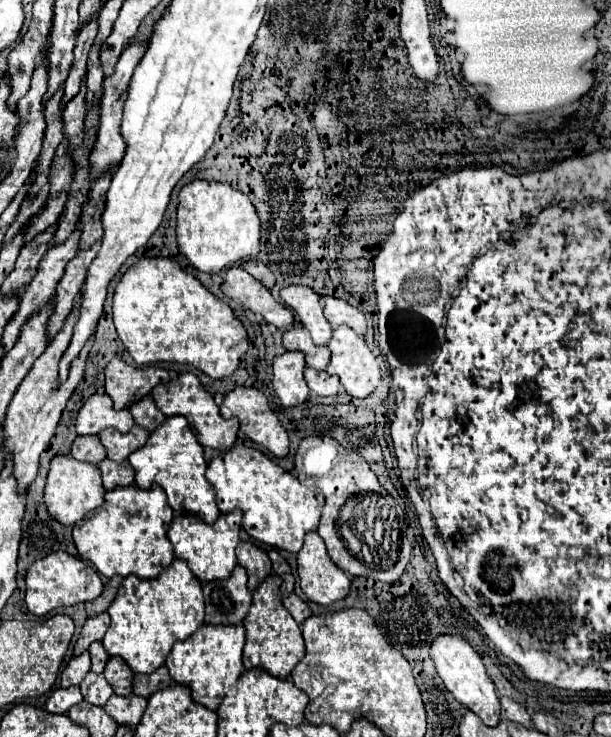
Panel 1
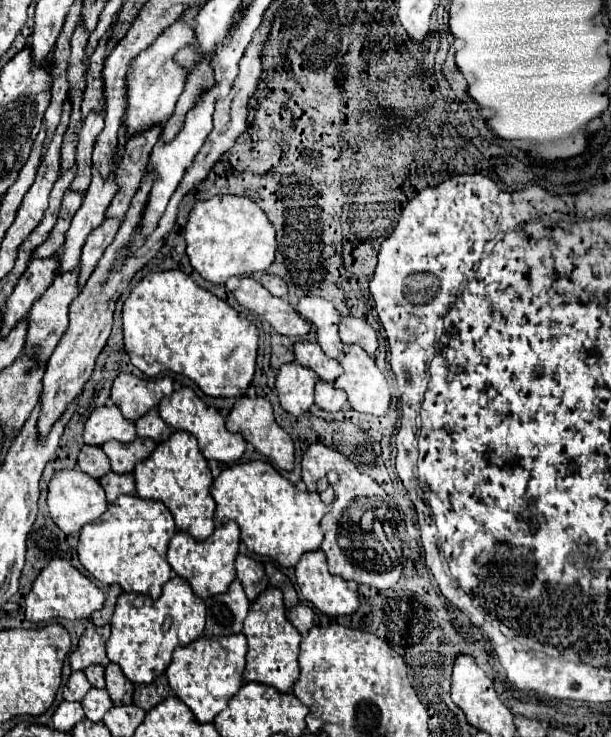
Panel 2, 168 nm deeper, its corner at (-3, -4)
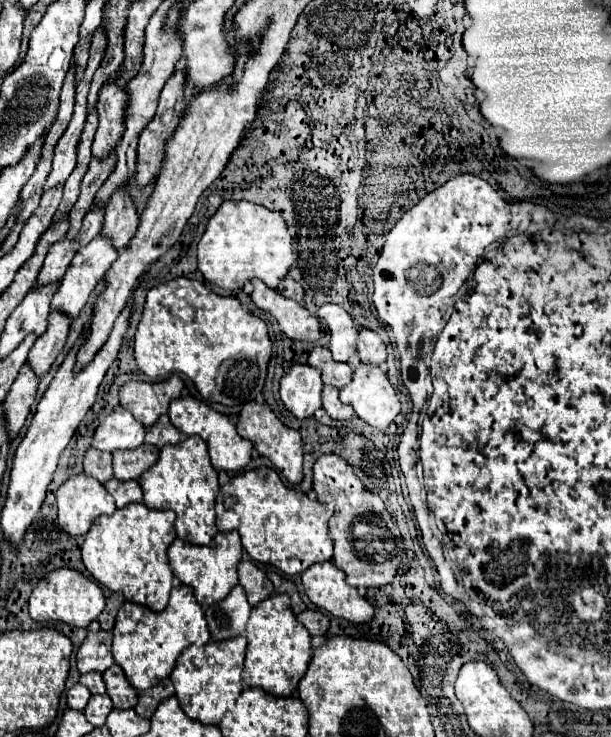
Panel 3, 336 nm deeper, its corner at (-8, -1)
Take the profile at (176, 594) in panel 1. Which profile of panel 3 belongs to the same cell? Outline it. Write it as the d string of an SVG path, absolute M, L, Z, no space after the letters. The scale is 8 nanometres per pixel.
M187 585L173 587L169 605L161 613L155 613L131 601L123 603L123 607L117 613L117 623L113 629L115 663L125 671L127 681L137 691L155 687L159 679L169 677L175 667L175 659L181 655L183 649L187 649L189 645L201 647L207 643L209 643L209 631L207 631L205 613L201 605L195 601L193 589Z

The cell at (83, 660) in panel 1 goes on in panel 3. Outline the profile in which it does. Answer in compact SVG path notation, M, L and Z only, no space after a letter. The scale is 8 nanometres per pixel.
M75 683L69 691L67 691L67 705L69 709L75 709L75 711L83 711L87 701L89 701L91 693L87 691L87 687L83 687L81 683Z

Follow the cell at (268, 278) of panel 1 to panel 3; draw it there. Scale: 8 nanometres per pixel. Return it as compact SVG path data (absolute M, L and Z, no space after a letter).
M285 277L285 279L279 283L277 291L279 291L283 297L289 297L289 299L295 299L297 303L303 303L305 291L303 291L303 287L301 287L297 281L293 281L291 277Z

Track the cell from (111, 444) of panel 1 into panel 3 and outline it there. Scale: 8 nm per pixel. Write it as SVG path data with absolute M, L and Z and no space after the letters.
M143 443L137 449L131 451L115 451L113 453L113 471L115 479L119 481L131 481L139 479L147 467L151 467L159 457L159 449Z

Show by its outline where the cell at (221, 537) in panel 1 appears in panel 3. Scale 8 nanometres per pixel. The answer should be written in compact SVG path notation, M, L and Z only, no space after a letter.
M237 531L229 533L217 533L211 545L191 545L187 541L175 539L173 545L167 551L169 565L173 575L183 583L189 585L195 591L197 603L201 607L209 607L211 603L217 603L229 595L229 591L237 585L237 563L243 555L243 545Z

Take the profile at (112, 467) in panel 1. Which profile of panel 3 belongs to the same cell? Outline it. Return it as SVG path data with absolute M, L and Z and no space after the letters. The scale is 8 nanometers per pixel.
M111 479L105 489L113 495L115 499L115 505L117 507L125 507L129 503L141 503L143 495L141 495L141 485L139 481L117 481L117 479Z

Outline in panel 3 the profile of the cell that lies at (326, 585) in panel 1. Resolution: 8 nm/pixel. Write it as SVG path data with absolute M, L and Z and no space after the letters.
M333 561L315 563L303 575L305 595L327 613L351 623L369 623L373 619L371 603L345 583L345 575Z

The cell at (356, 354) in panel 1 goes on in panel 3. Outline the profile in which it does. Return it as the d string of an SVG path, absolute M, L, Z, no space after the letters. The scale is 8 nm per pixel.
M361 363L353 381L339 391L339 399L355 409L355 415L375 429L387 429L401 411L397 391L377 365Z

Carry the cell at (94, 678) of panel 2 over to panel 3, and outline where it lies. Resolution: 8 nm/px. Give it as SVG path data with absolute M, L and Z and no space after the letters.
M87 673L87 675L81 675L79 683L83 683L93 695L103 695L103 693L105 693L105 683L103 683L101 673Z

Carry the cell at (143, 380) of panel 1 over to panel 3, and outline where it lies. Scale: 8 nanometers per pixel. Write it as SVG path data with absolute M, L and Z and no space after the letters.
M171 375L159 383L129 381L121 387L119 399L123 409L131 411L145 427L151 427L161 415L167 413L169 403L181 395L181 389L183 381L179 375Z

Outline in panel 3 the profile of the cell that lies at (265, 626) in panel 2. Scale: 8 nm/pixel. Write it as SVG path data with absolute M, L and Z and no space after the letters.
M271 595L263 603L255 605L247 623L247 657L243 669L243 681L249 687L261 687L263 691L277 697L291 697L305 675L309 661L313 657L311 651L311 635L297 621L289 607L289 595Z

